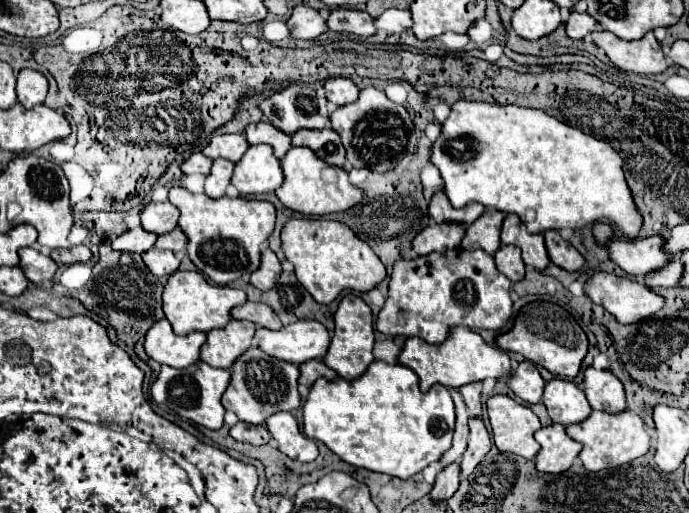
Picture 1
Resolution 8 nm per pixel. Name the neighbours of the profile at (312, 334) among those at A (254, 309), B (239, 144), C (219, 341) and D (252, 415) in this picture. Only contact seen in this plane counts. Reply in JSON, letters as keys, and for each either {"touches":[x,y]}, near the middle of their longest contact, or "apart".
{"A":{"touches":[270,329]},"B":"apart","C":{"touches":[254,335]},"D":{"touches":[275,357]}}

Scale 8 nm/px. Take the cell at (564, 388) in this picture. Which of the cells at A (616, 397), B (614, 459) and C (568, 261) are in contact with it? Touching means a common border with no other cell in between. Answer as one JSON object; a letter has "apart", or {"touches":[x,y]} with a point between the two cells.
{"A":{"touches":[586,398]},"B":{"touches":[580,421]},"C":"apart"}

